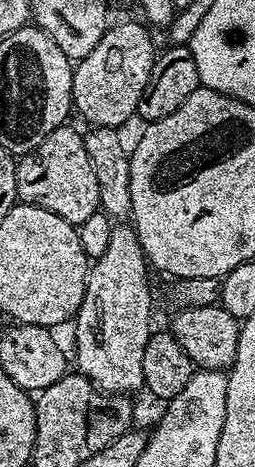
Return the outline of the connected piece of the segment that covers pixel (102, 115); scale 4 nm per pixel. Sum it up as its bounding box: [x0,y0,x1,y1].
[73,22,155,129]

